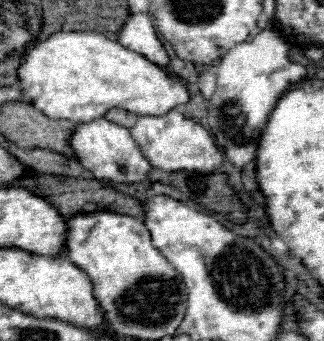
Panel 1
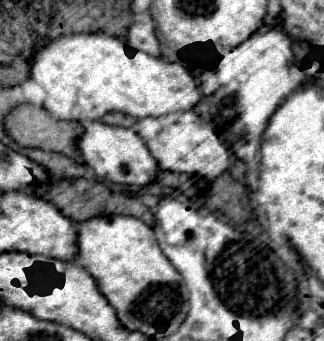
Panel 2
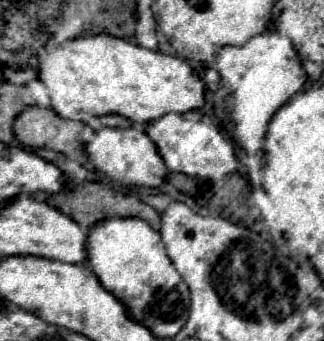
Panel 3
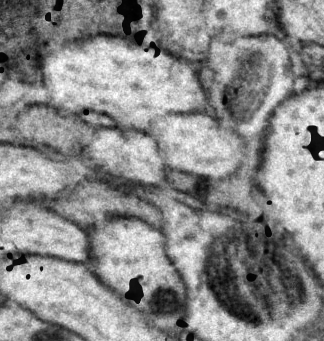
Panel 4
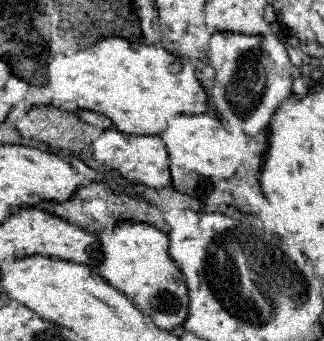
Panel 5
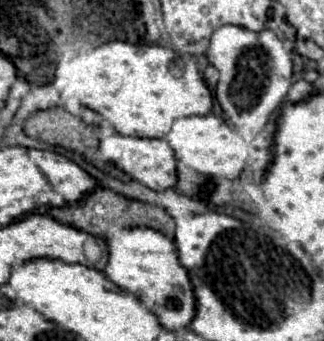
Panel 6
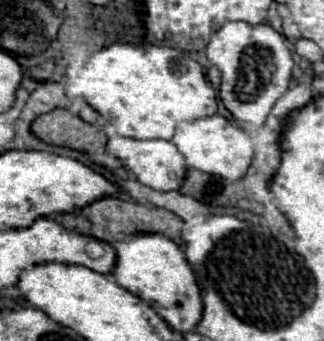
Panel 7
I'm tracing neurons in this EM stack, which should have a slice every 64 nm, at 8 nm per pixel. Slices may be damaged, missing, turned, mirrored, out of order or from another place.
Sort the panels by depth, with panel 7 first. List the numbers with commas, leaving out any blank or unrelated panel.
7, 6, 5, 4, 3, 2, 1

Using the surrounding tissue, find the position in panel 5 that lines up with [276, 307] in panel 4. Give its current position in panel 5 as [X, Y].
[276, 307]

